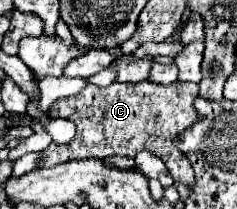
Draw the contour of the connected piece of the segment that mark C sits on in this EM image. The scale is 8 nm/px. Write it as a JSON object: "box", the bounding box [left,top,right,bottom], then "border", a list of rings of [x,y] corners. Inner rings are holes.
{"box":[38,80,198,186],"border":[[[148,80],[142,82],[114,82],[108,88],[98,88],[88,84],[80,94],[64,98],[52,104],[50,118],[68,118],[76,124],[76,136],[66,144],[50,144],[38,166],[54,166],[60,162],[82,160],[82,158],[110,158],[110,156],[130,156],[148,150],[162,158],[174,180],[180,180],[184,186],[190,186],[194,180],[194,170],[188,158],[174,146],[174,136],[186,130],[198,114],[194,112],[194,98],[198,96],[198,84],[192,82],[172,82],[168,86],[154,84]]]}

